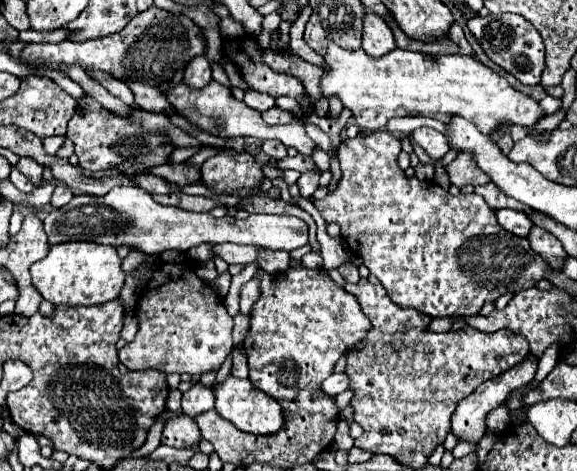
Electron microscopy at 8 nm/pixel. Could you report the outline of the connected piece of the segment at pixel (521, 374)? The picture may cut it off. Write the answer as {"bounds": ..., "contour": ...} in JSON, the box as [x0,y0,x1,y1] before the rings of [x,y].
{"bounds":[451,355,539,443],"contour":[[[529,355],[527,359],[523,359],[521,363],[517,363],[515,367],[507,369],[505,373],[501,373],[501,375],[497,375],[497,377],[493,377],[493,379],[485,381],[481,387],[477,387],[477,391],[473,391],[473,395],[469,395],[469,397],[461,399],[461,401],[457,403],[455,413],[451,415],[451,429],[453,429],[453,433],[455,433],[461,441],[477,443],[477,441],[485,435],[485,415],[487,415],[491,409],[495,409],[495,407],[503,405],[511,391],[515,391],[515,389],[519,389],[519,387],[527,385],[527,383],[535,377],[537,361],[539,361],[539,357]]]}

